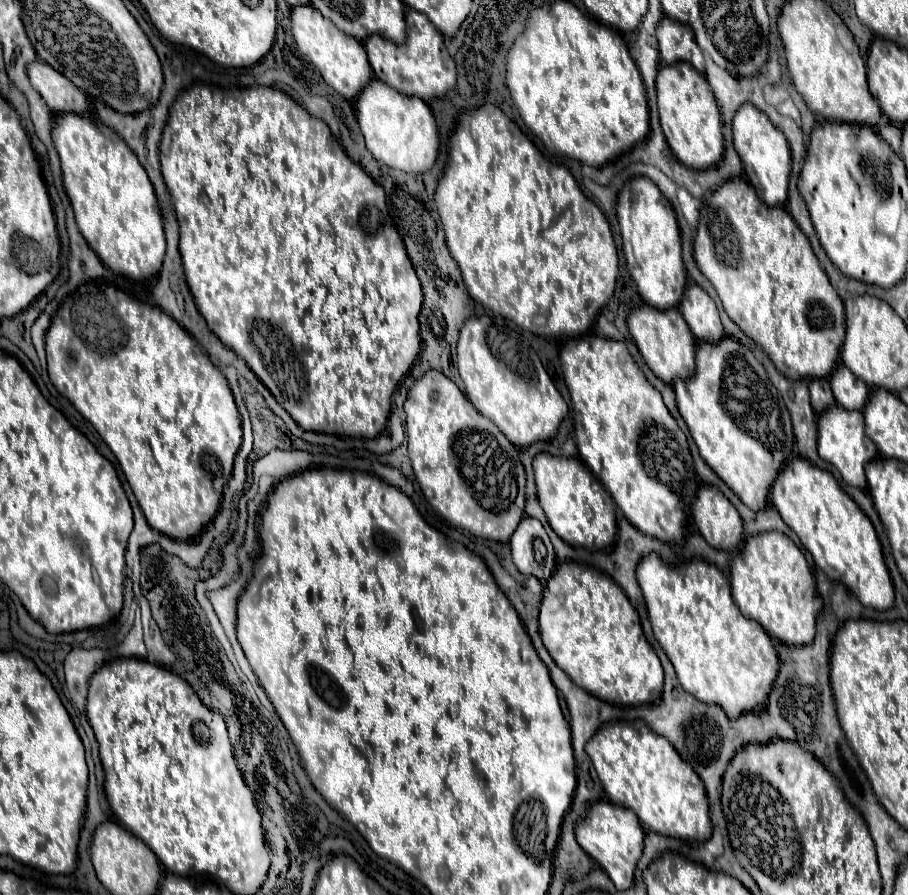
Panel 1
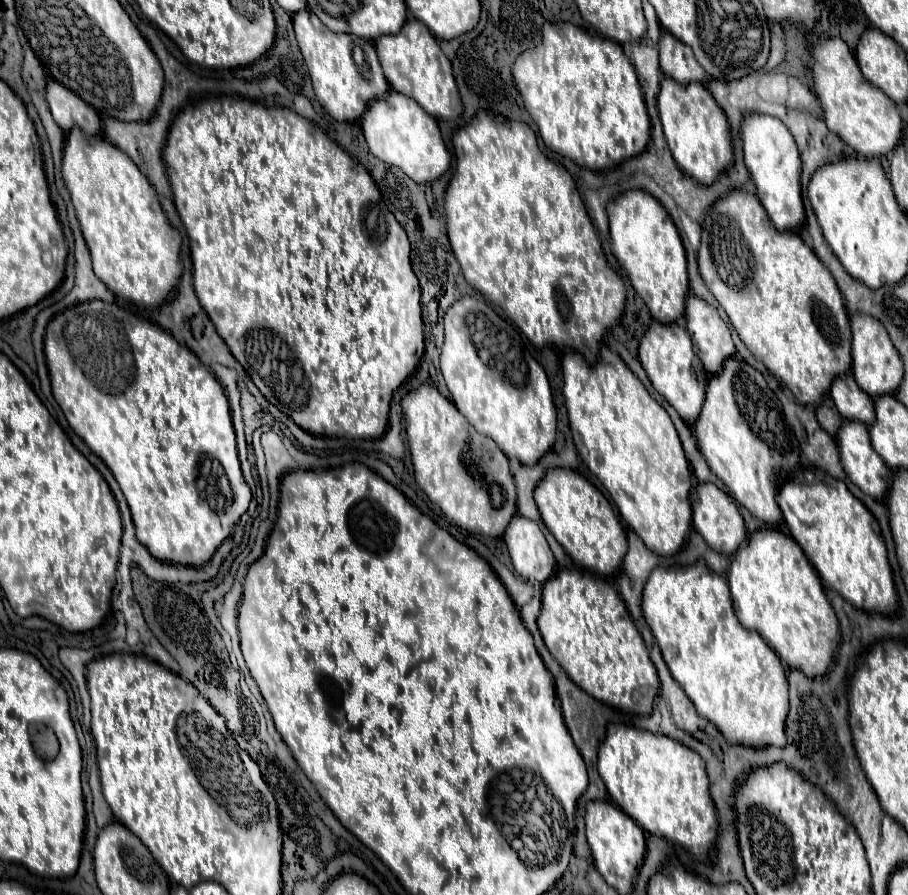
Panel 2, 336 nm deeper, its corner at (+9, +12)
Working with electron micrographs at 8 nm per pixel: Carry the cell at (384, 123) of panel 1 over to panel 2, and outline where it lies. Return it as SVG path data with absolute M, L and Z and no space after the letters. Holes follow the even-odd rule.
M390 90L382 100L374 100L374 104L370 104L370 108L366 110L360 126L370 152L382 162L400 168L418 184L438 180L450 166L450 154L442 142L436 120L422 108L418 108L414 100L402 96L396 90Z

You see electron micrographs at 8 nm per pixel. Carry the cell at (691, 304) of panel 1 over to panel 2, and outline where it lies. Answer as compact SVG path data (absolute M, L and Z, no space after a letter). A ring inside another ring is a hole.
M694 294L686 300L686 330L692 338L694 350L710 374L718 374L724 360L732 358L736 352L730 330L716 308L698 300Z

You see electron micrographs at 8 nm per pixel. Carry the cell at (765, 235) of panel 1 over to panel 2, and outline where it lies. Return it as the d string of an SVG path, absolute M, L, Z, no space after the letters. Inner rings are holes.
M738 188L726 198L720 198L712 210L710 218L702 224L702 244L698 250L700 274L706 286L726 310L740 340L770 374L786 384L802 406L818 406L832 382L852 368L850 318L834 278L796 232L780 232L774 228L758 196Z

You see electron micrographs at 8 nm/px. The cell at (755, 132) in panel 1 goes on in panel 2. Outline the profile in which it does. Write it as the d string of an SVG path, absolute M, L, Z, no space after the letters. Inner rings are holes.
M748 114L742 122L744 162L756 184L756 196L764 204L772 224L778 230L796 230L804 224L804 204L800 196L802 160L790 130L774 116Z

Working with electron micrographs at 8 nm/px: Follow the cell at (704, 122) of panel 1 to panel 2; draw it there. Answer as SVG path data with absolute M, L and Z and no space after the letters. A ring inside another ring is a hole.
M670 78L662 80L658 94L658 114L662 120L670 152L676 164L690 178L694 178L700 184L712 184L716 176L732 164L734 154L728 118L702 84L690 82L688 86L682 86Z

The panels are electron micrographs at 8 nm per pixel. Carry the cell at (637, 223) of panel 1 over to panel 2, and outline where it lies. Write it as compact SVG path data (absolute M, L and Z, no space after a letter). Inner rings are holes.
M636 190L610 202L608 218L614 256L628 272L632 286L646 302L654 320L670 324L682 318L686 308L686 296L690 292L686 252L668 212L658 204L656 198L644 194L642 190Z

